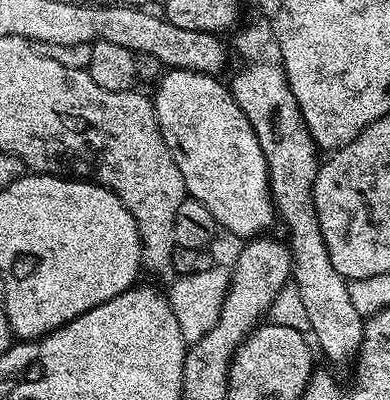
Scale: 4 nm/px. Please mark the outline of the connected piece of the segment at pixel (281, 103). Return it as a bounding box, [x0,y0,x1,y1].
[229,18,365,366]

